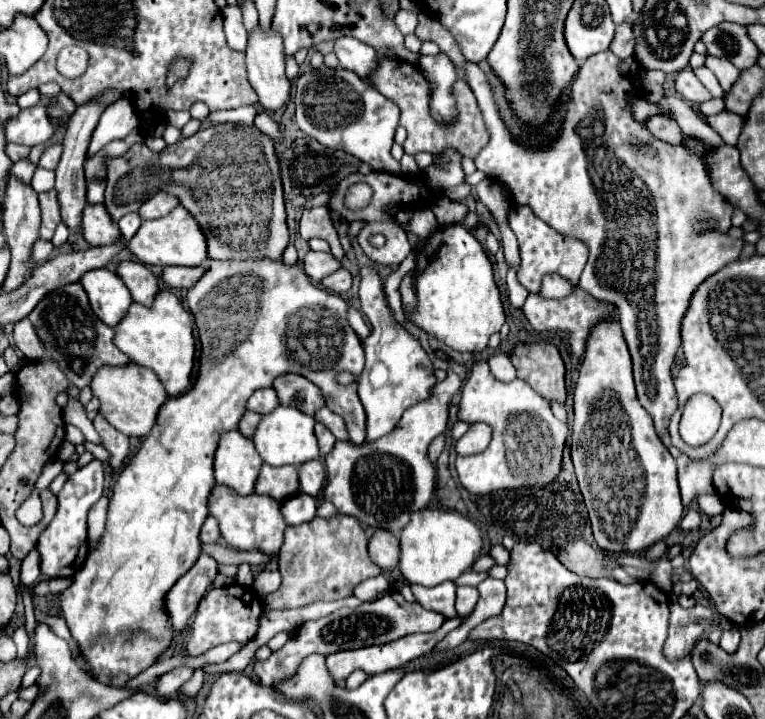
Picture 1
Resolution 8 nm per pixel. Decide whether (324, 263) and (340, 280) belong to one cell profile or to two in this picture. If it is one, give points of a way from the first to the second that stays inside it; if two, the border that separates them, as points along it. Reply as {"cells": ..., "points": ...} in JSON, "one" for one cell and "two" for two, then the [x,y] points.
{"cells":"two","points":[[319,285],[322,278],[325,278],[327,275],[333,274],[335,271],[340,270],[340,268],[344,266]]}

